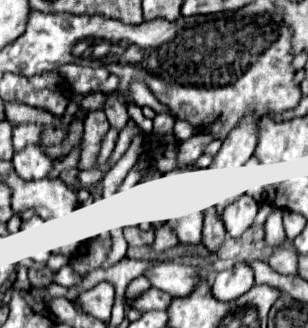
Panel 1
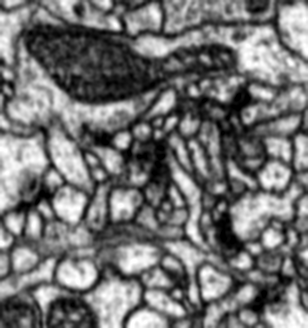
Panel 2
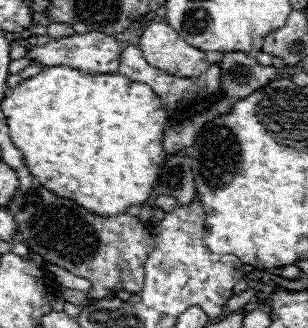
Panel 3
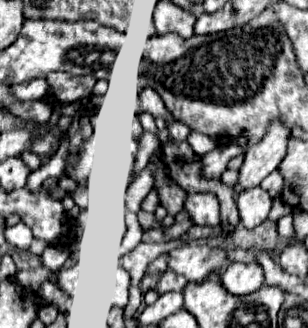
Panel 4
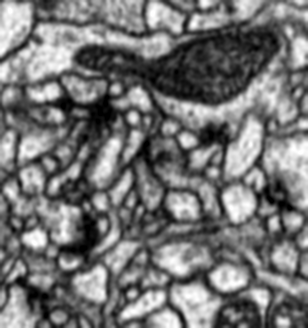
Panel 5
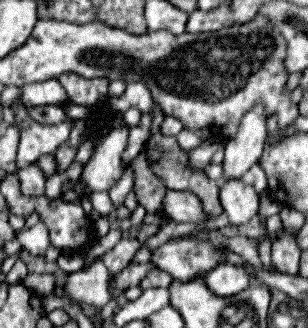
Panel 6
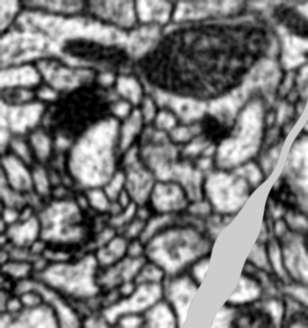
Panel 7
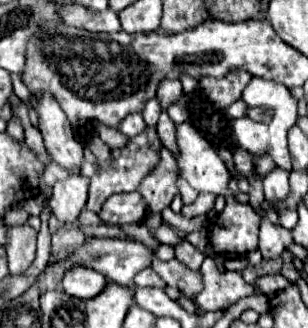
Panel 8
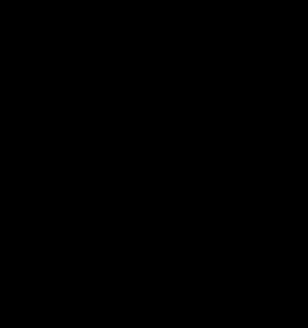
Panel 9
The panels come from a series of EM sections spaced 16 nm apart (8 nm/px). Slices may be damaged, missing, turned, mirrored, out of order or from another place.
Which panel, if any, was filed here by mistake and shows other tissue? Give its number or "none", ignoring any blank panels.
3

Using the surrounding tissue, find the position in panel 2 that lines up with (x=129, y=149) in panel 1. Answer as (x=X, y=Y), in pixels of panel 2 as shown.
(x=176, y=161)

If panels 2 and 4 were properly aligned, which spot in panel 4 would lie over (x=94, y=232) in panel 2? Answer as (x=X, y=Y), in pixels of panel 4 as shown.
(x=230, y=235)

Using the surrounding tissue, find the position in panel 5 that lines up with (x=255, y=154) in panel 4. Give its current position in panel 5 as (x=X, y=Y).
(x=234, y=150)

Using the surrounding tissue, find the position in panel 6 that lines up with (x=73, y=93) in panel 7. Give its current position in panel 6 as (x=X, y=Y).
(x=93, y=106)

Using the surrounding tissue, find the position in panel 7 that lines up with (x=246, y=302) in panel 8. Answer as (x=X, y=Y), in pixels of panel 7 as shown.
(x=36, y=286)

